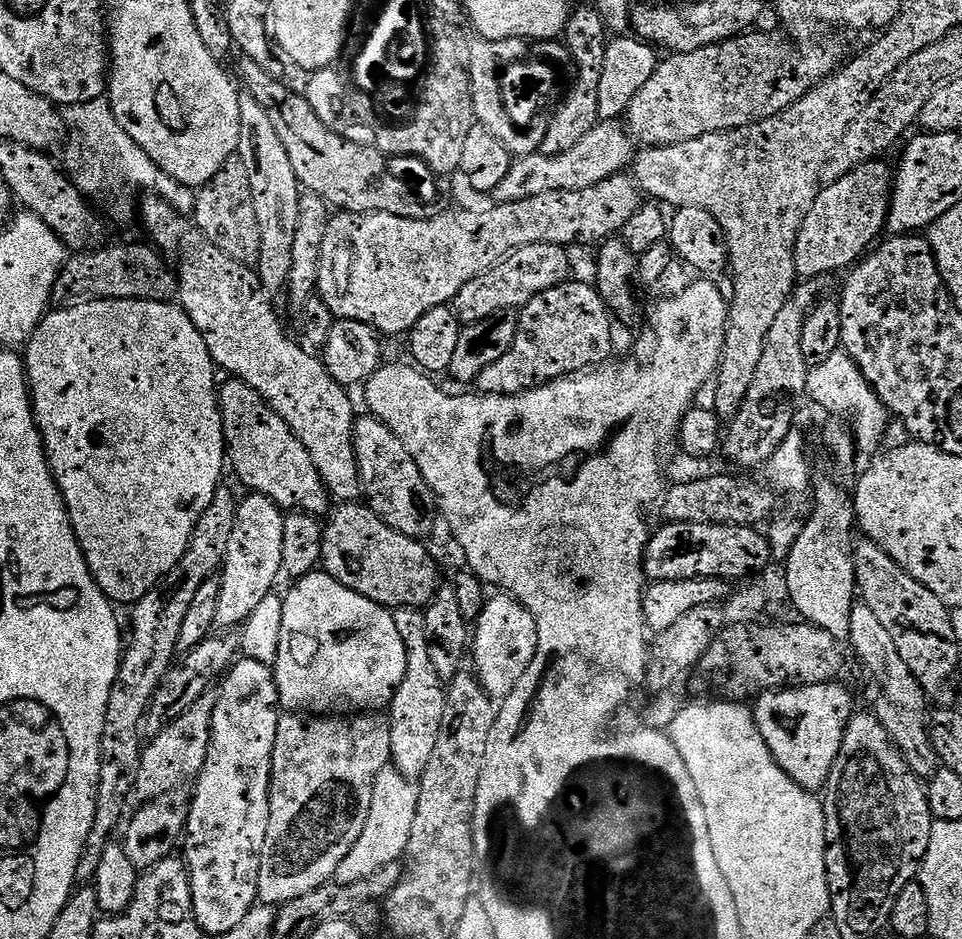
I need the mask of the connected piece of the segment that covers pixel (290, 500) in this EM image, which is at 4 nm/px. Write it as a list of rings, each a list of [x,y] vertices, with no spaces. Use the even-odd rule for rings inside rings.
[[[263,402],[255,403],[225,403],[220,409],[224,419],[226,460],[231,471],[232,468],[236,471],[237,478],[248,490],[270,498],[281,510],[299,510],[323,517],[329,511],[328,487],[322,482],[306,446],[302,446],[272,407]]]

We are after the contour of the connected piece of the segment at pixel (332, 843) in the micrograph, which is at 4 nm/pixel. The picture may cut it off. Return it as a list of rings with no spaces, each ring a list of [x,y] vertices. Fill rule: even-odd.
[[[284,714],[278,722],[278,734],[274,738],[272,759],[272,789],[270,790],[270,826],[266,830],[266,846],[262,854],[262,866],[258,878],[258,900],[261,905],[281,906],[292,899],[316,891],[333,879],[332,876],[344,864],[348,855],[357,851],[357,844],[366,830],[370,818],[371,796],[374,794],[375,779],[391,761],[391,726],[380,714],[353,714],[351,716],[314,716],[311,714]]]

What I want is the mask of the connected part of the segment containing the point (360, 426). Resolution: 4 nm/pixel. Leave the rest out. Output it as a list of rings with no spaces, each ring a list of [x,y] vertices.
[[[371,414],[359,417],[352,431],[356,465],[363,499],[386,526],[413,538],[425,538],[438,524],[438,500],[433,485],[422,478],[410,450],[381,420]]]

